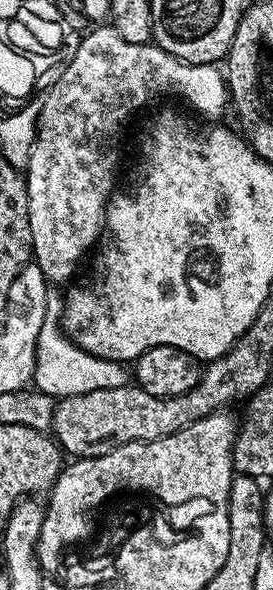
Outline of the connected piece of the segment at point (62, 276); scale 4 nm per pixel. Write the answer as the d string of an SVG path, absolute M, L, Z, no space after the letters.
M97 26L94 32L86 31L81 36L79 46L75 50L75 54L69 60L67 70L63 70L63 74L59 78L59 82L55 82L55 86L51 86L51 94L47 94L47 102L43 102L43 110L37 119L37 133L33 139L31 146L31 154L29 155L29 167L24 173L25 185L27 186L27 198L29 199L29 217L31 218L31 238L33 239L33 260L41 267L45 279L57 286L64 286L69 279L77 272L77 263L84 258L89 252L89 247L96 245L102 239L103 229L105 228L105 210L109 206L109 198L113 195L117 184L117 171L121 168L121 139L125 136L125 127L129 124L129 119L136 114L140 108L148 106L152 100L157 100L160 96L178 96L181 100L186 100L195 111L201 116L209 116L205 118L221 118L227 112L227 105L230 103L229 90L227 87L227 76L224 71L220 72L217 64L188 64L179 58L175 58L171 54L167 54L162 48L150 42L148 44L136 44L135 42L127 42L127 38L123 38L123 34L116 32L112 26Z

